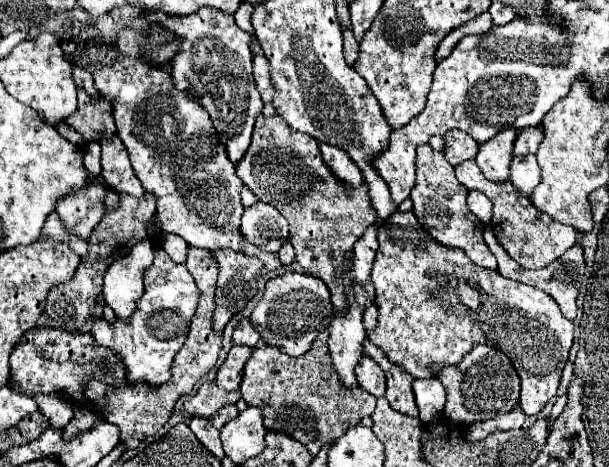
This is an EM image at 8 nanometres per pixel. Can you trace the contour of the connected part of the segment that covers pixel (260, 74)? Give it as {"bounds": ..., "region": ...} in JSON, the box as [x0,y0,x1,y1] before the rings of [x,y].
{"bounds":[252,53,274,103],"region":[[[256,53],[252,57],[252,63],[254,63],[254,81],[256,81],[256,87],[262,95],[262,101],[270,103],[272,95],[274,95],[274,89],[272,89],[270,75],[268,75],[268,59],[264,57],[264,53]]]}

